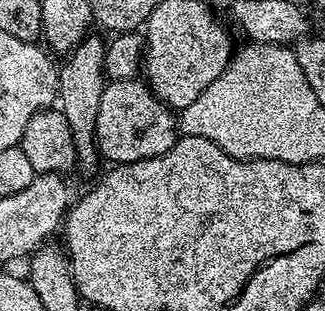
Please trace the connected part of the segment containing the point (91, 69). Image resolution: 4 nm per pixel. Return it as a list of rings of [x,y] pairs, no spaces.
[[[89,35],[77,43],[71,53],[67,54],[68,61],[58,69],[56,95],[58,108],[66,115],[66,123],[70,123],[70,135],[74,135],[74,151],[76,164],[82,170],[92,169],[101,164],[100,149],[96,145],[96,124],[98,123],[98,103],[102,103],[102,91],[106,84],[104,75],[104,46],[105,38]]]

